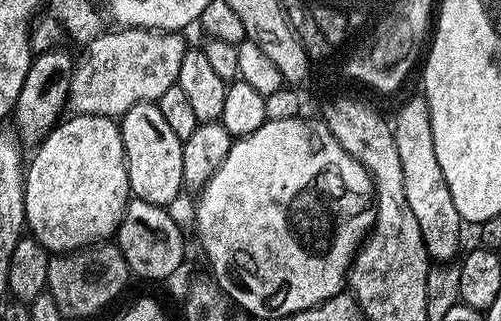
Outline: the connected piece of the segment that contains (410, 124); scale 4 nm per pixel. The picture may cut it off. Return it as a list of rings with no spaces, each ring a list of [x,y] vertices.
[[[416,94],[412,100],[407,100],[400,106],[399,113],[393,119],[393,131],[397,158],[401,158],[401,174],[405,178],[405,198],[409,201],[409,210],[413,210],[413,218],[417,218],[417,226],[421,226],[421,238],[428,257],[435,262],[454,261],[460,255],[461,221],[457,206],[453,206],[453,194],[449,194],[449,186],[441,174],[441,168],[437,166],[431,115],[422,95]]]

